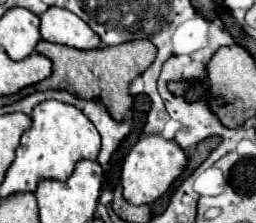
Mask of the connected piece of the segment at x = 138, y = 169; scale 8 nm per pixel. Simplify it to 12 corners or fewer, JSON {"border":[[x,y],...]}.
{"border":[[159,134],[123,160],[123,198],[153,204],[185,170],[187,156]]}

